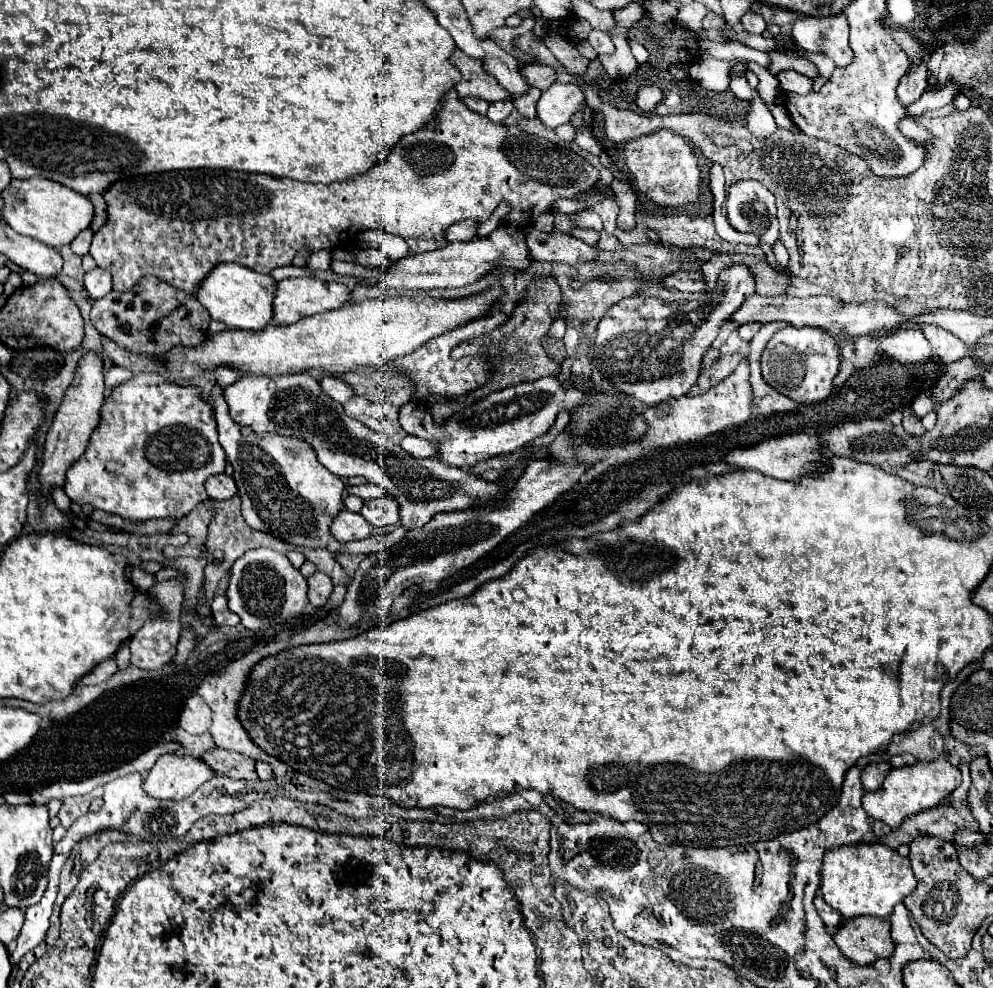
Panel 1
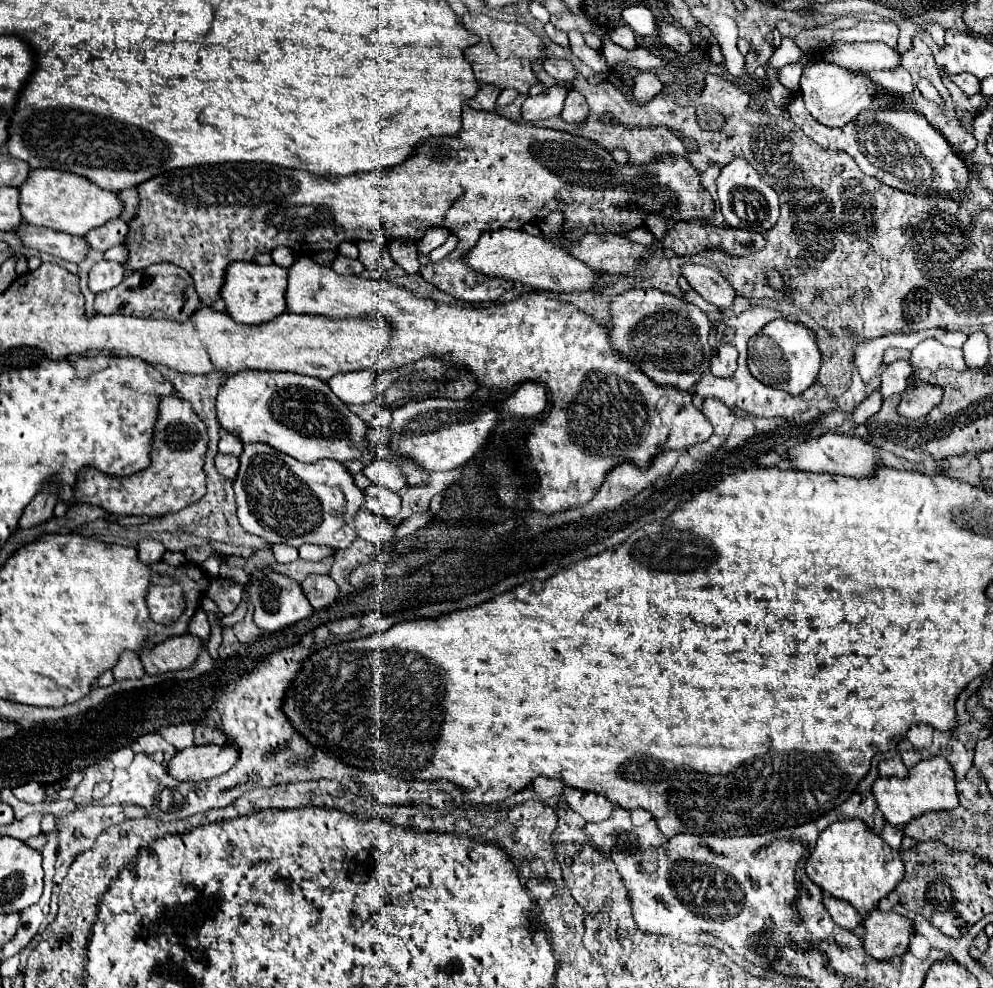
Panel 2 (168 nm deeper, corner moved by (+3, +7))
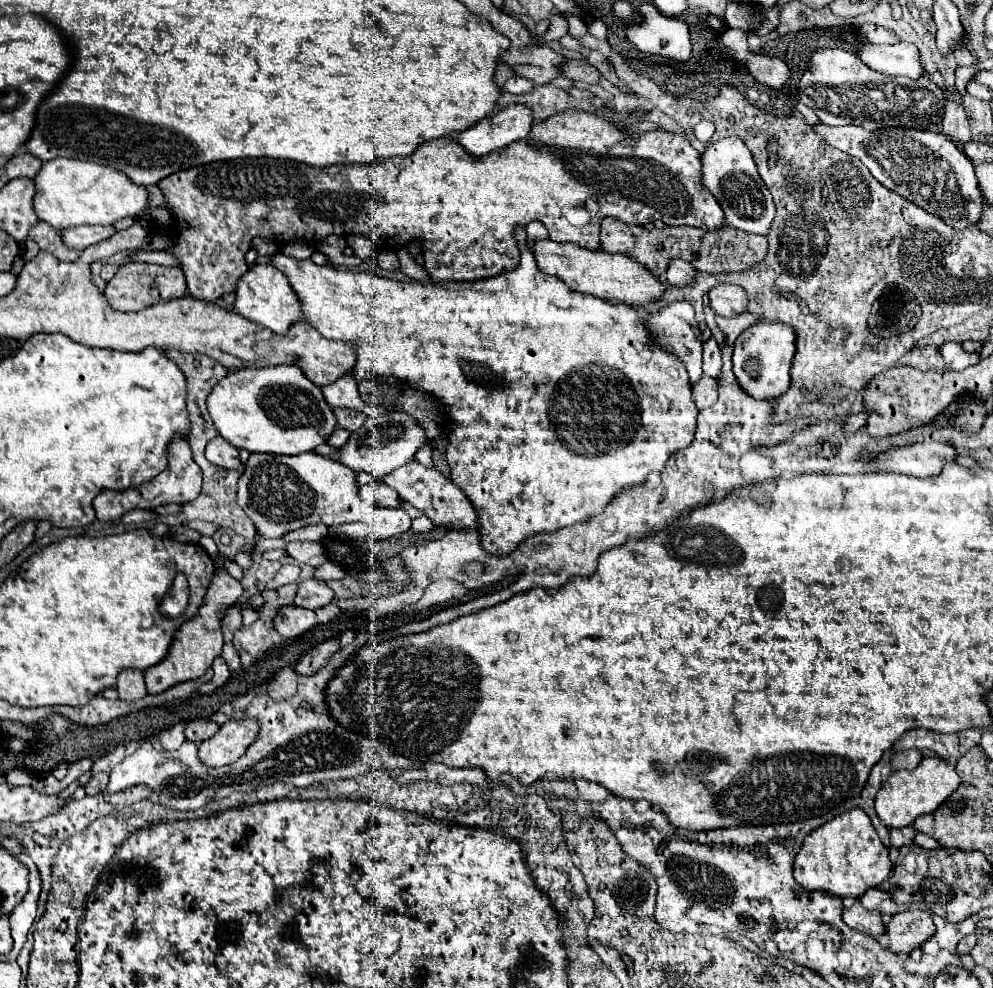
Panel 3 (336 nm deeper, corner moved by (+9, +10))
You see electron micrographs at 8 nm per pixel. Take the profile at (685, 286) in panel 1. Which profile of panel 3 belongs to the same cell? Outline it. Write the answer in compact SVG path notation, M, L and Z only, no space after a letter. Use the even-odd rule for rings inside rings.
M715 284L709 290L709 306L715 314L731 318L747 310L747 296L741 286L735 284Z

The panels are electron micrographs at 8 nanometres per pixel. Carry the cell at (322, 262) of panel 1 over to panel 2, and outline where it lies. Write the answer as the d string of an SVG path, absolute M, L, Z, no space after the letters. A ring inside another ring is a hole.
M235 261L227 267L225 283L221 287L221 299L227 303L227 313L233 321L243 325L261 325L269 323L273 317L287 311L285 305L285 289L287 289L287 269L271 263L257 265L253 261Z

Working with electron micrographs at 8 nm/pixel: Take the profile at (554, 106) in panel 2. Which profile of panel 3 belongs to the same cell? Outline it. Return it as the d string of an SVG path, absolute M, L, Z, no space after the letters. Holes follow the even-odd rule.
M511 104L499 110L495 116L487 116L461 132L457 142L471 154L483 156L491 150L499 150L529 134L533 112L527 104Z

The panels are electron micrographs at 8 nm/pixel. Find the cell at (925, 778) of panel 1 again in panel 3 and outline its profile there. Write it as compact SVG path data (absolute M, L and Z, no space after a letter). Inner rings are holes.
M923 758L917 768L913 770L897 770L893 772L887 782L881 786L875 798L875 810L881 822L891 830L891 828L903 828L913 824L917 816L929 814L939 808L961 784L961 778L957 776L955 768L945 762L943 758Z

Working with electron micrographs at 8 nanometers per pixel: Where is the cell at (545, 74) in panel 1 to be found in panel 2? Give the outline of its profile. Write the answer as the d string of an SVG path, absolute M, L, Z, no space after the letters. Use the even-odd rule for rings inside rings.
M549 59L543 63L543 69L559 81L573 81L577 75L577 69L573 67L573 63L565 59Z

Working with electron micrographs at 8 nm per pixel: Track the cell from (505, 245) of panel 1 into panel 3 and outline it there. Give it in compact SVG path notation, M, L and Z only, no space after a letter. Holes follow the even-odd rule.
M535 240L531 246L531 254L535 256L535 262L543 274L551 274L565 282L571 290L589 294L595 298L603 298L609 302L623 302L629 306L635 304L647 304L653 300L659 300L665 284L659 282L657 276L653 276L645 266L639 266L637 262L631 262L629 258L621 254L607 254L603 250L585 250L577 248L575 244L559 244L553 240Z

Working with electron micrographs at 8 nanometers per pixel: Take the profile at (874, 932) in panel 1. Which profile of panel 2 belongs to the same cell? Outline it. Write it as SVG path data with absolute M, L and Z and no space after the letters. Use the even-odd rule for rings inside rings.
M877 909L865 917L863 927L867 931L863 945L875 959L893 959L905 955L909 951L909 939L915 933L911 919L893 911L883 913Z

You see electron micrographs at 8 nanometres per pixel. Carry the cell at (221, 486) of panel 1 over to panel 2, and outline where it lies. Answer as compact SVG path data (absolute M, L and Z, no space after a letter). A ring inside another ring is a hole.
M219 453L219 455L215 457L215 467L217 467L217 471L219 471L223 477L235 479L237 469L239 469L239 459L237 459L235 455L223 455L223 453Z

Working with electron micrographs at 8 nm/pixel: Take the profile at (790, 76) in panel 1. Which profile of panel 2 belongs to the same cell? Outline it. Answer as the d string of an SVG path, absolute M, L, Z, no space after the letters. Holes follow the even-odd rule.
M835 63L807 65L801 75L801 95L803 95L803 101L809 103L809 113L827 127L847 125L849 121L855 121L857 115L865 109L889 109L889 105L895 105L893 91L885 91L881 85L873 83L865 73L849 71ZM879 91L883 95L873 103L873 97Z

